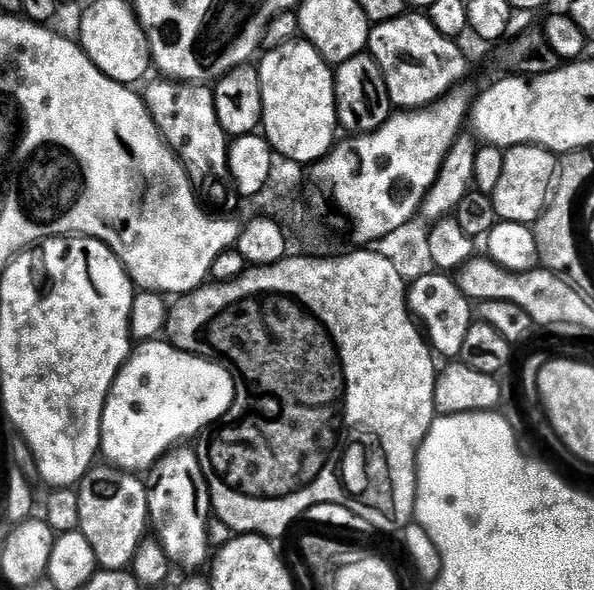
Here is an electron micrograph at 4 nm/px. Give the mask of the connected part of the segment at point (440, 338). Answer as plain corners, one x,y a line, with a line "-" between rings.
447,272
423,275
410,283
407,304
418,325
425,331
432,351
440,359
443,357
443,360
458,359
465,335
469,333
473,321
473,303
463,295
458,281

